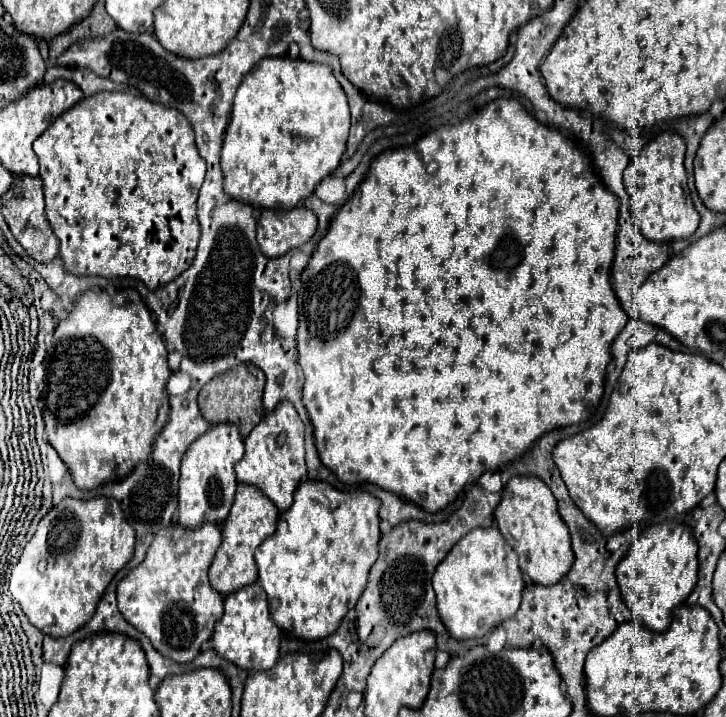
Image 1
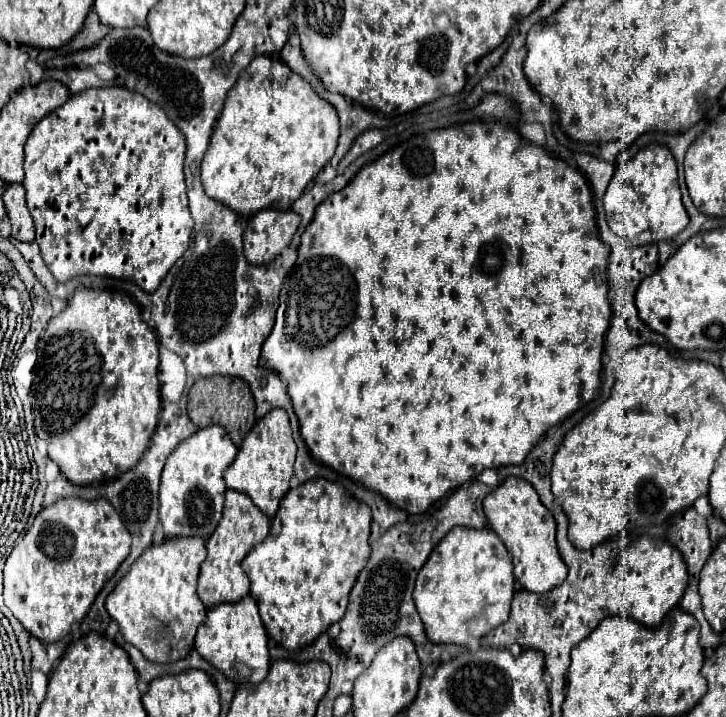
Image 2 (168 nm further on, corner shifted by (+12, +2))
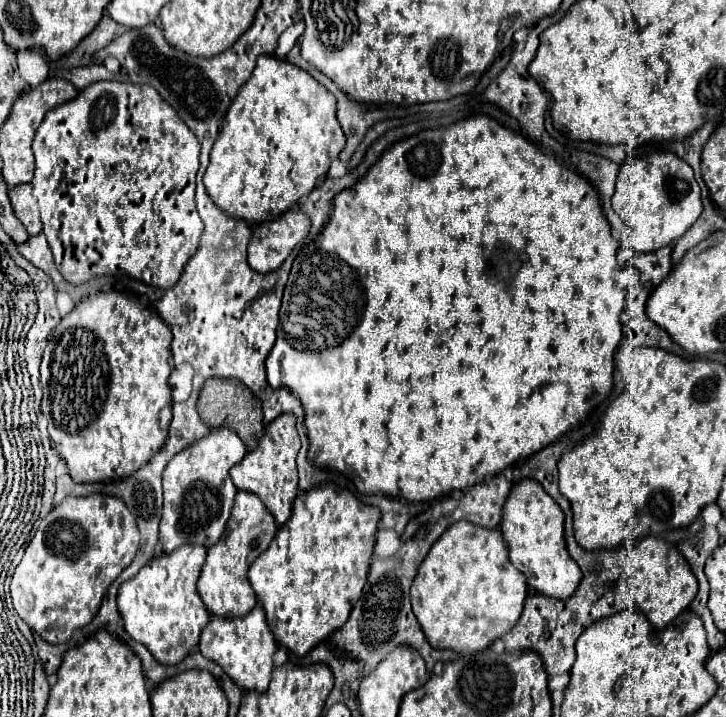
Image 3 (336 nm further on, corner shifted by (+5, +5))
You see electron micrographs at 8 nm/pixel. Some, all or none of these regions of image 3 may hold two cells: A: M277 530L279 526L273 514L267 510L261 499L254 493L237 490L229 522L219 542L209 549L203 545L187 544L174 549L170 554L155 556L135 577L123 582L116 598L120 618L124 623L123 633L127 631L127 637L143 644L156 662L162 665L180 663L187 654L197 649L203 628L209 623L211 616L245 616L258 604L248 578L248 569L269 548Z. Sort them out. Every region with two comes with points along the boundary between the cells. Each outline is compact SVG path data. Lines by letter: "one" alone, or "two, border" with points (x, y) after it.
A: two, border (206, 549), (204, 562), (196, 581), (196, 591), (206, 610), (211, 615)

